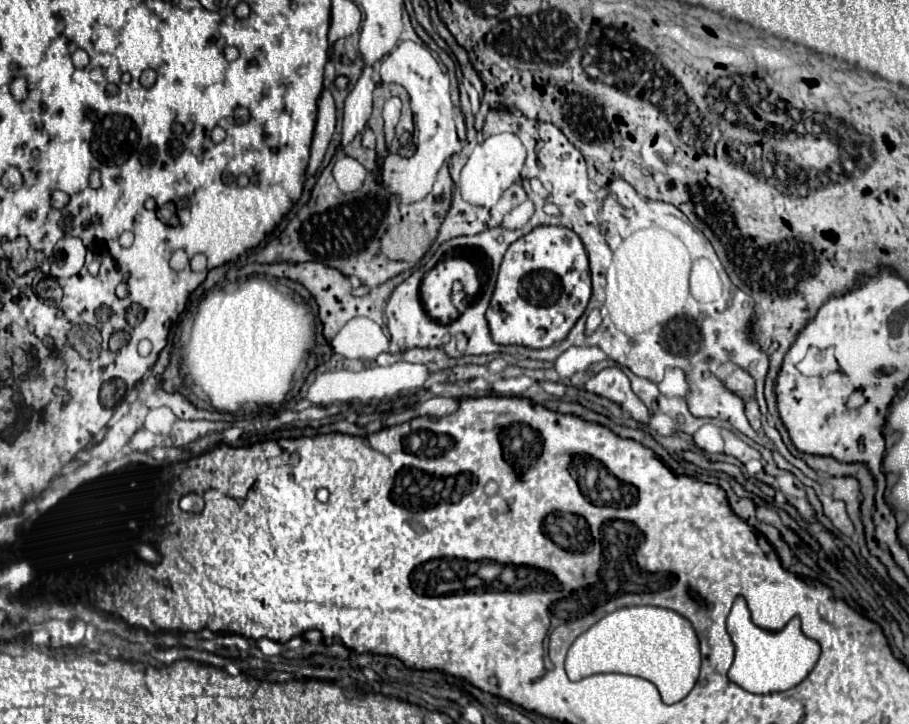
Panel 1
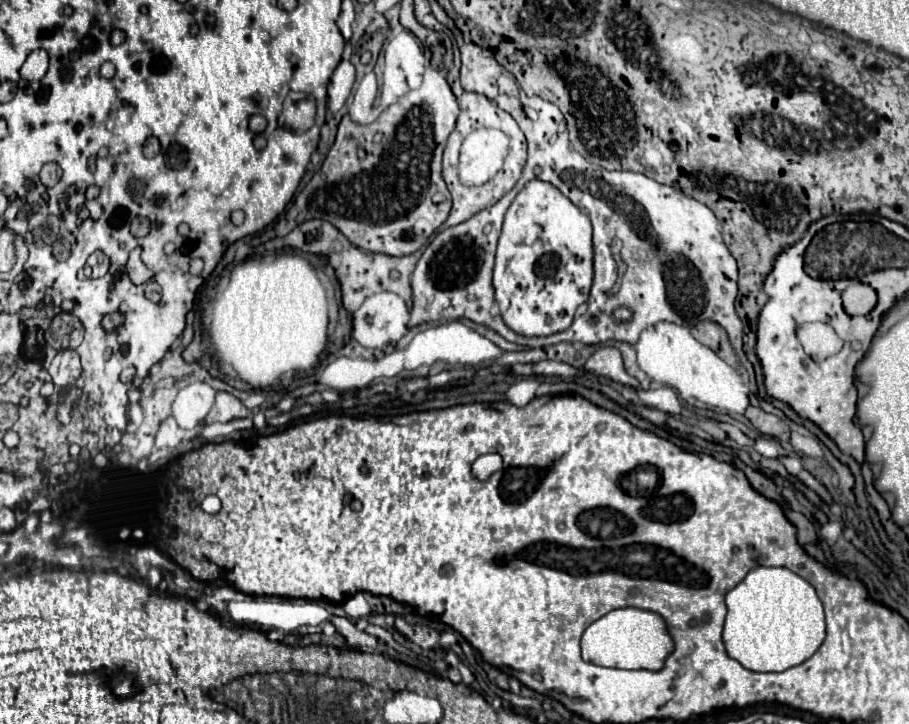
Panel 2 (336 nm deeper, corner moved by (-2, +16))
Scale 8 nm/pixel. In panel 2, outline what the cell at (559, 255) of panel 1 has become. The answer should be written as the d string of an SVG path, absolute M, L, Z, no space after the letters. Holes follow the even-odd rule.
M532 180L506 212L498 240L494 290L500 316L522 336L566 330L592 286L592 224L556 186Z

